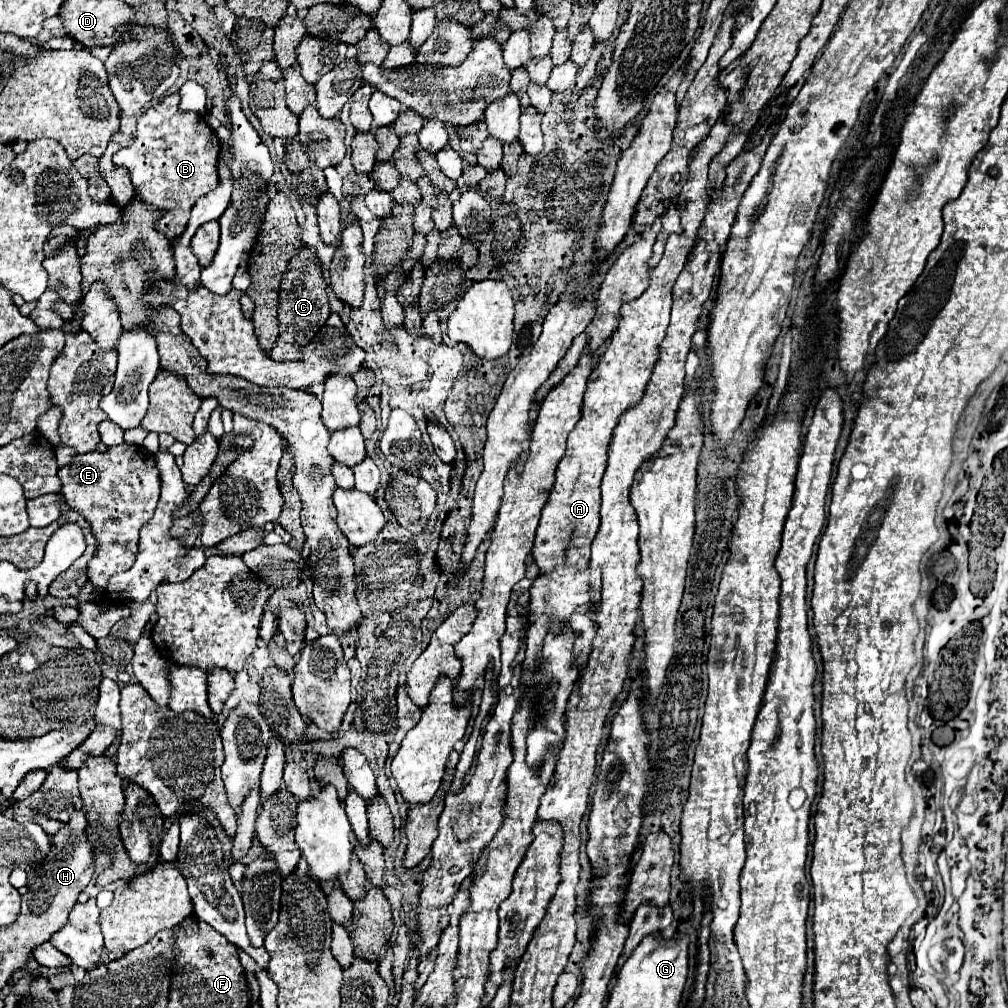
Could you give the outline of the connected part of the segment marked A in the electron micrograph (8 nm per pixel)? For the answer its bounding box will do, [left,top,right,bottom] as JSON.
[526,114,728,668]

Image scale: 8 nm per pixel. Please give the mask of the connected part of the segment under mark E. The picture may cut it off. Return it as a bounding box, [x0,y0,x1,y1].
[58,444,160,590]

